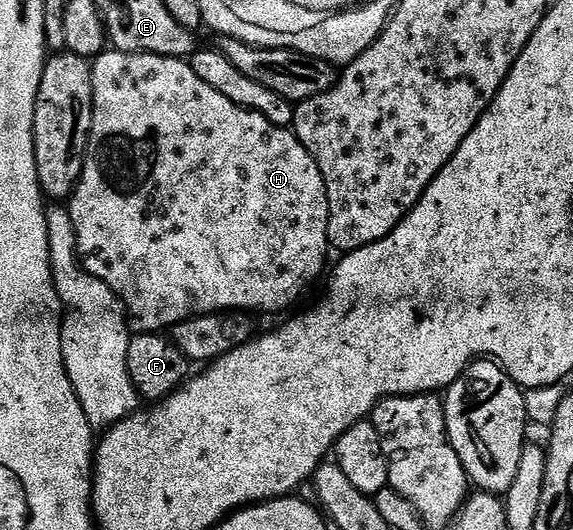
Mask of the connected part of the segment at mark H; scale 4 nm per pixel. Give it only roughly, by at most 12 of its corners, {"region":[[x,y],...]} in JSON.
{"region":[[106,50],[67,201],[134,333],[281,312],[325,179],[188,59]]}

